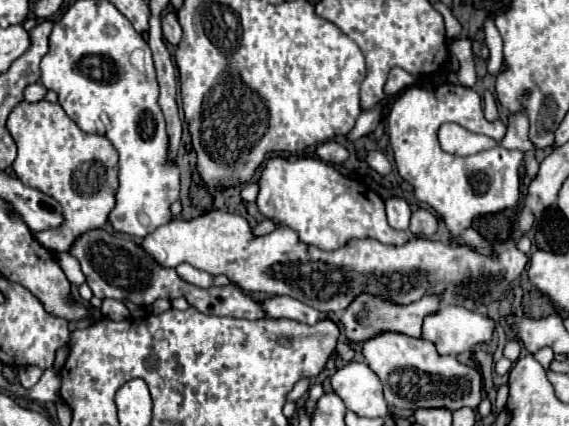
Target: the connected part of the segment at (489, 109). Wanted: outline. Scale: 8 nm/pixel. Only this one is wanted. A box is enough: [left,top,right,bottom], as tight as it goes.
[483,93,498,123]

